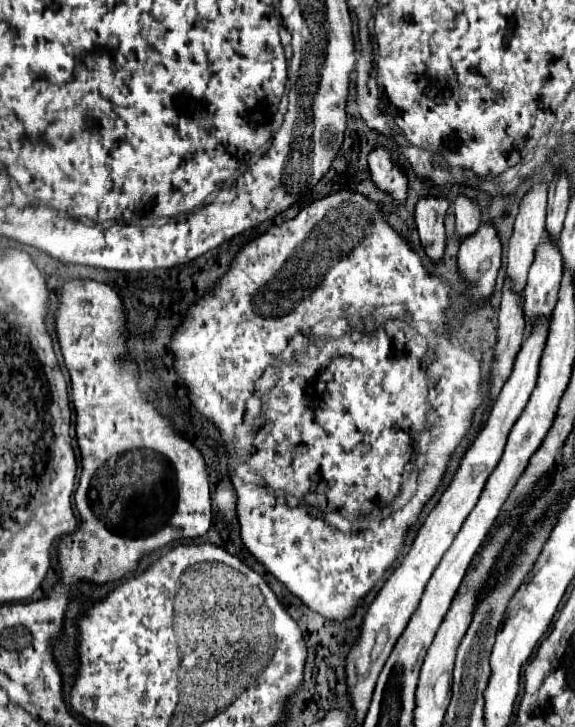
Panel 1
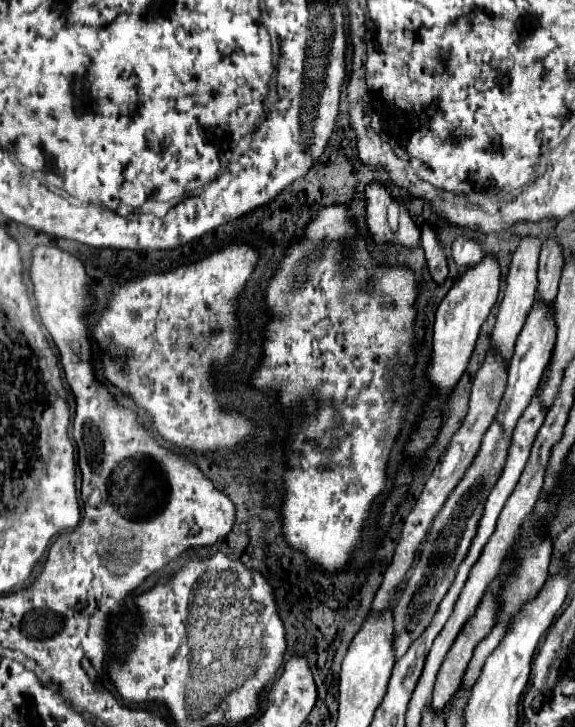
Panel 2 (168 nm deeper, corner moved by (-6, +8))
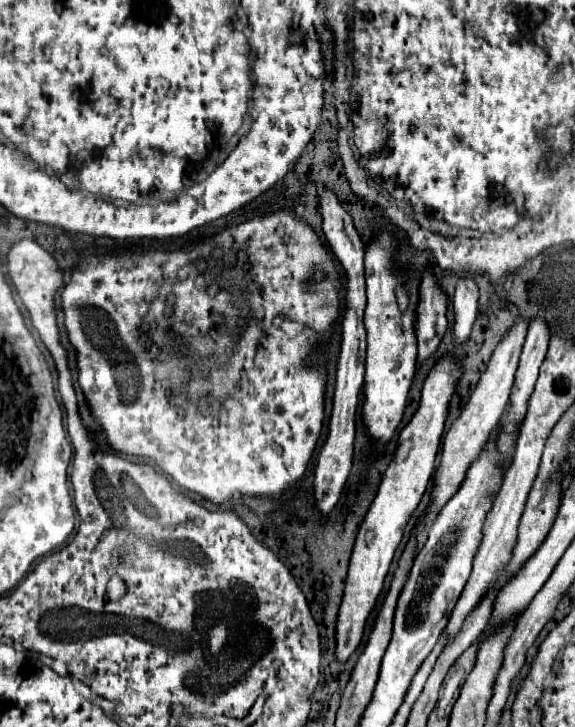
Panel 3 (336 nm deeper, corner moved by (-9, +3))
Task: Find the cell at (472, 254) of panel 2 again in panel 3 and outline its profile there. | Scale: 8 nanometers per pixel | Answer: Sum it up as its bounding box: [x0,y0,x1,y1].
[453,279,479,341]

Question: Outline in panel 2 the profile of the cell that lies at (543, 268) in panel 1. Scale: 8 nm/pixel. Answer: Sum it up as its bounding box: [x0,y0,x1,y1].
[392,300,556,660]

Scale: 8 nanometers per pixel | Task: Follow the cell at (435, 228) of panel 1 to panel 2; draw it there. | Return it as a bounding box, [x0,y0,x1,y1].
[420,226,448,286]

